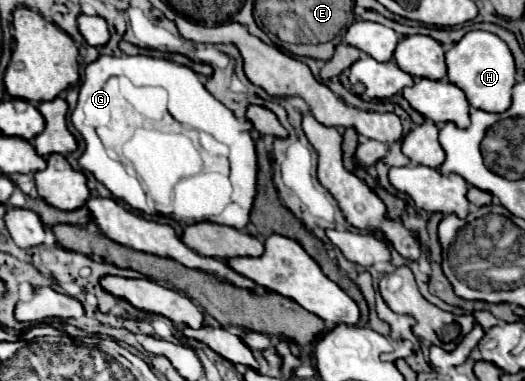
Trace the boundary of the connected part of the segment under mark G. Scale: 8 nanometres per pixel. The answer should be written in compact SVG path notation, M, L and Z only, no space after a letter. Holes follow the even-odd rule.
M100 55L86 67L86 75L80 85L77 106L70 117L74 127L86 137L86 151L78 163L84 171L90 171L116 199L142 211L142 199L146 195L148 215L170 215L170 189L174 189L180 179L192 177L196 171L218 175L220 179L229 179L230 174L234 189L230 197L232 201L220 215L212 217L212 221L234 229L244 229L248 225L256 195L258 169L254 139L250 137L252 123L236 119L228 107L204 89L198 75L190 67L146 55ZM204 133L214 135L230 147L230 163L229 148L211 136L205 138Z

